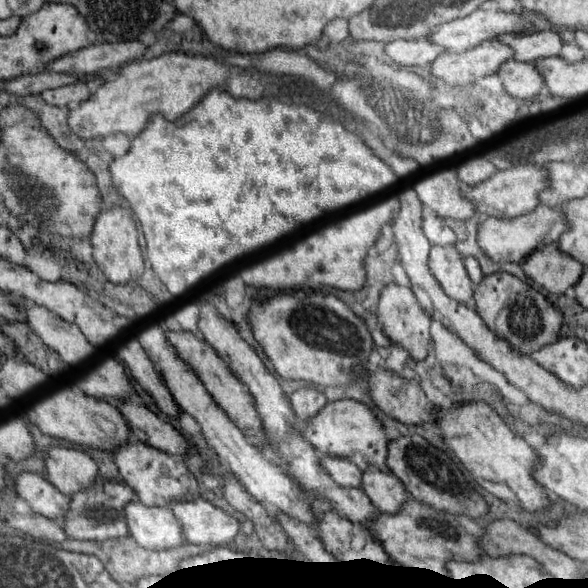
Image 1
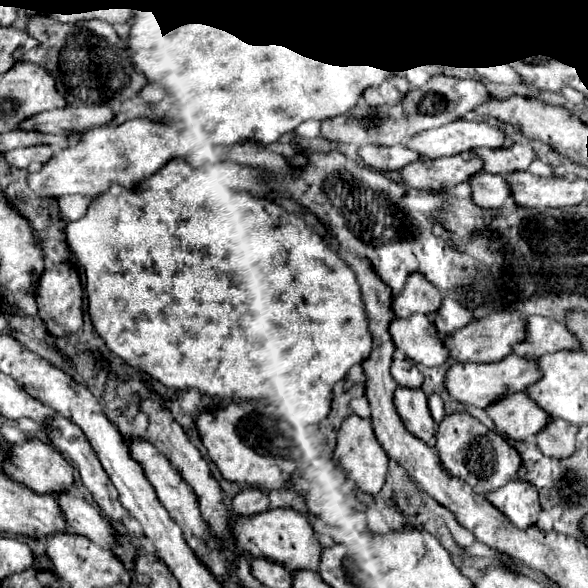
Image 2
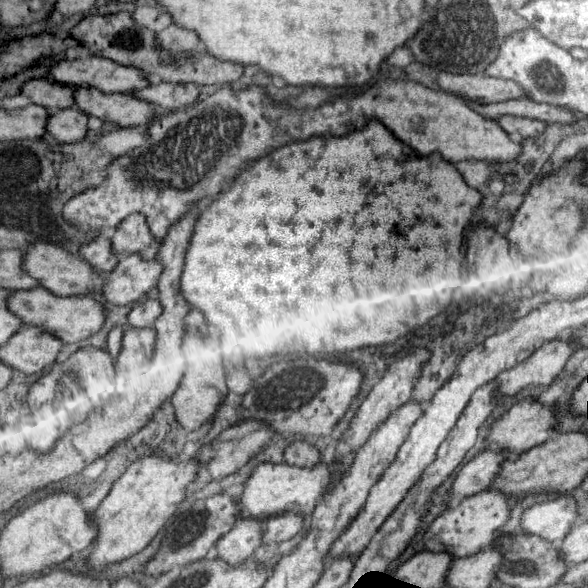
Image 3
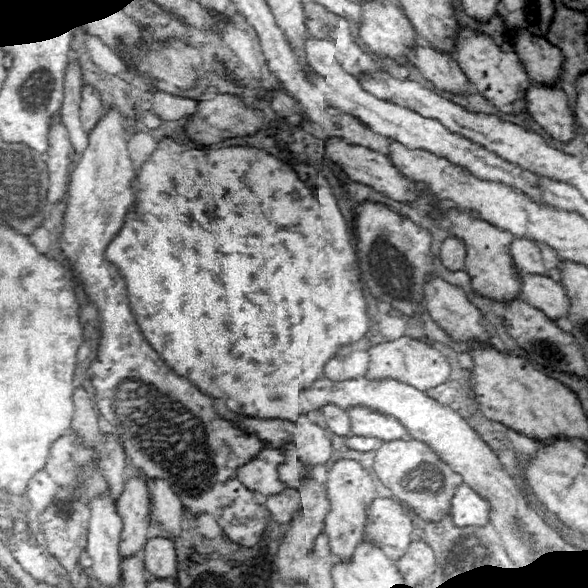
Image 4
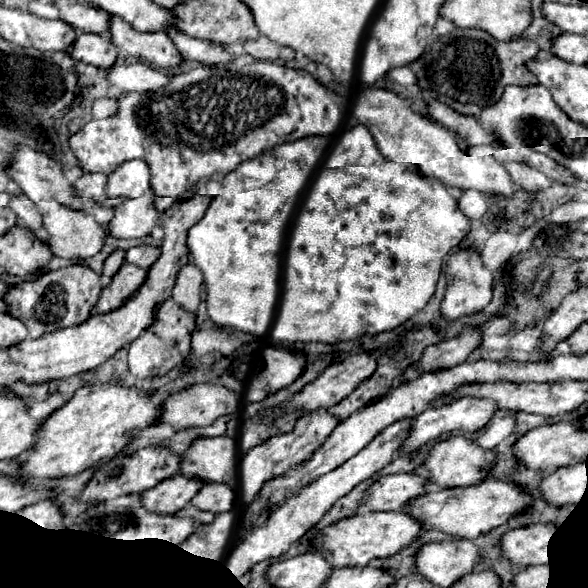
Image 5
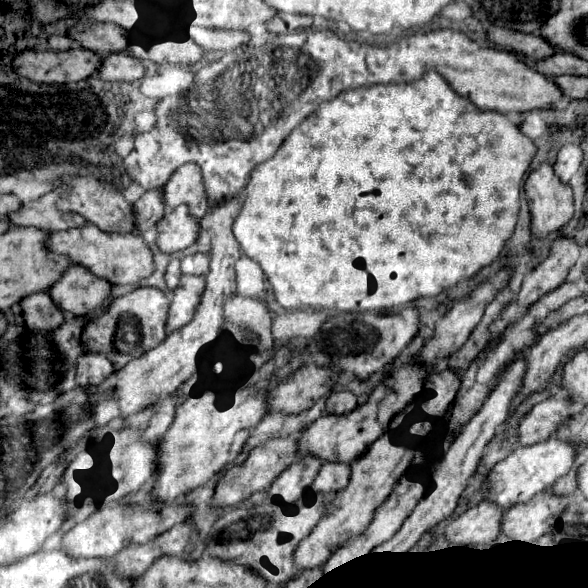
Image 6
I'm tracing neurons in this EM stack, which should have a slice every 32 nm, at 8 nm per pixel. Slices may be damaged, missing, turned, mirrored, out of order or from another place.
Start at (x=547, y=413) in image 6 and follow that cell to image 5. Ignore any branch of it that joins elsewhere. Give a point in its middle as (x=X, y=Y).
(x=389, y=495)

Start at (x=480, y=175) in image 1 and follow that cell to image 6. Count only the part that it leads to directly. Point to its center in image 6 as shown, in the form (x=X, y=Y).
(x=149, y=209)

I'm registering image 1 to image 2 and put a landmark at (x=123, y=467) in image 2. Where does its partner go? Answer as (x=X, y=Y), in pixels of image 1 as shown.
(x=175, y=367)

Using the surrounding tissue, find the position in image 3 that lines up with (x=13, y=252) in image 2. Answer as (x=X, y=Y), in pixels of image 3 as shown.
(x=535, y=222)

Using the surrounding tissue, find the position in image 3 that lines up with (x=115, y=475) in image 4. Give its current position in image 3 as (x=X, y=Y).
(x=152, y=94)

